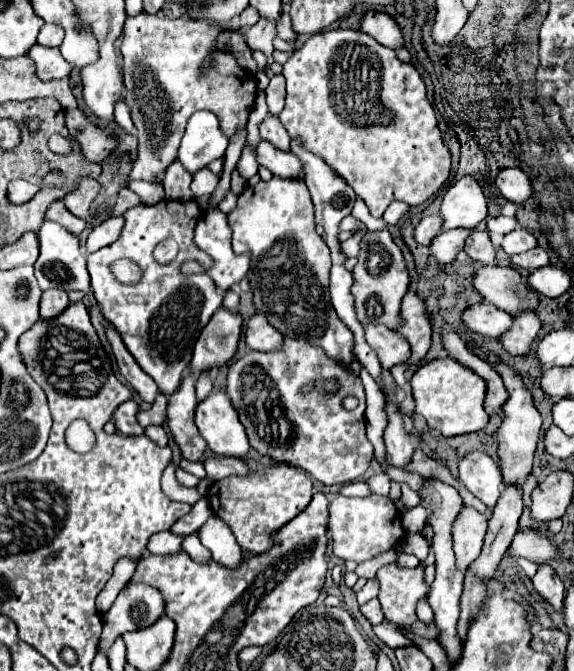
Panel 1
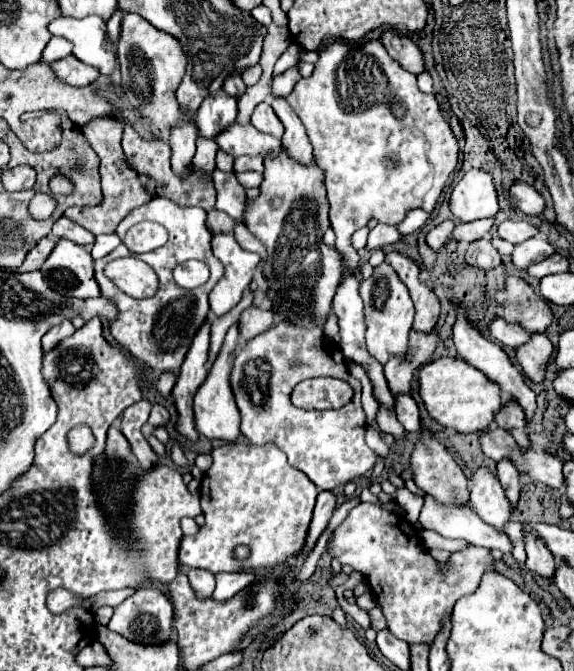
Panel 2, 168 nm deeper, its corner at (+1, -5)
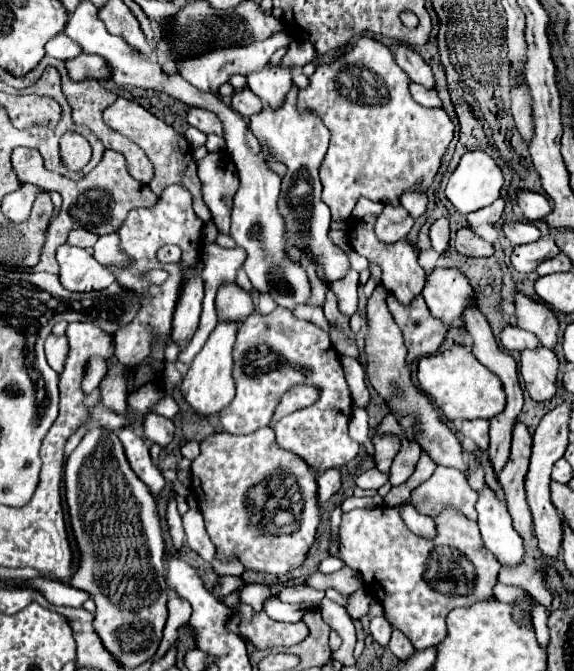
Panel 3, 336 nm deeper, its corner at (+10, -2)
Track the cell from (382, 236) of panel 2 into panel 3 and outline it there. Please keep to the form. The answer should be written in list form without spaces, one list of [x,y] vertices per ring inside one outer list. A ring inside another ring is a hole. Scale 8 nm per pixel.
[[[384,206],[382,214],[376,220],[376,236],[386,242],[402,240],[414,226],[414,218],[404,210],[404,206]]]

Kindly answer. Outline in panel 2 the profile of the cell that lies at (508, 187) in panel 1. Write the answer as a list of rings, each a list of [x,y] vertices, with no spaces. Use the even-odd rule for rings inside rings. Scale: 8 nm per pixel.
[[[515,181],[511,187],[509,187],[509,195],[513,197],[515,205],[527,213],[527,215],[539,215],[545,207],[545,201],[543,197],[535,191],[535,187],[523,183],[523,181]]]

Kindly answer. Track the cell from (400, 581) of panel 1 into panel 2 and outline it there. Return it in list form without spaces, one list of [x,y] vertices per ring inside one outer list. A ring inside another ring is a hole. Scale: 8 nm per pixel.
[[[359,503],[333,531],[327,553],[331,559],[337,559],[341,565],[351,565],[367,577],[369,589],[375,593],[377,605],[387,619],[387,629],[407,643],[431,643],[455,601],[473,593],[481,575],[493,569],[489,549],[469,547],[453,553],[447,571],[439,573],[437,563],[419,543],[419,533],[413,533],[413,525],[379,503]]]

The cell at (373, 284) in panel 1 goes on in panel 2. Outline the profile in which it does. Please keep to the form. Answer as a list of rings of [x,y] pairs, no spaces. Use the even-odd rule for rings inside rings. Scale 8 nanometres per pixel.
[[[383,261],[373,269],[373,275],[369,279],[363,279],[359,287],[361,299],[365,303],[365,325],[367,325],[367,349],[373,353],[377,361],[383,365],[391,355],[403,355],[407,351],[407,335],[411,331],[413,323],[413,301],[405,289],[405,285],[399,281],[395,269]]]

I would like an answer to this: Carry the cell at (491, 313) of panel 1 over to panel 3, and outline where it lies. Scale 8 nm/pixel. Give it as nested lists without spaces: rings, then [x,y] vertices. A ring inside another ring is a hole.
[[[506,326],[500,334],[500,342],[506,350],[516,350],[516,352],[534,350],[540,346],[540,340],[534,334],[528,334],[526,330],[516,326]]]

